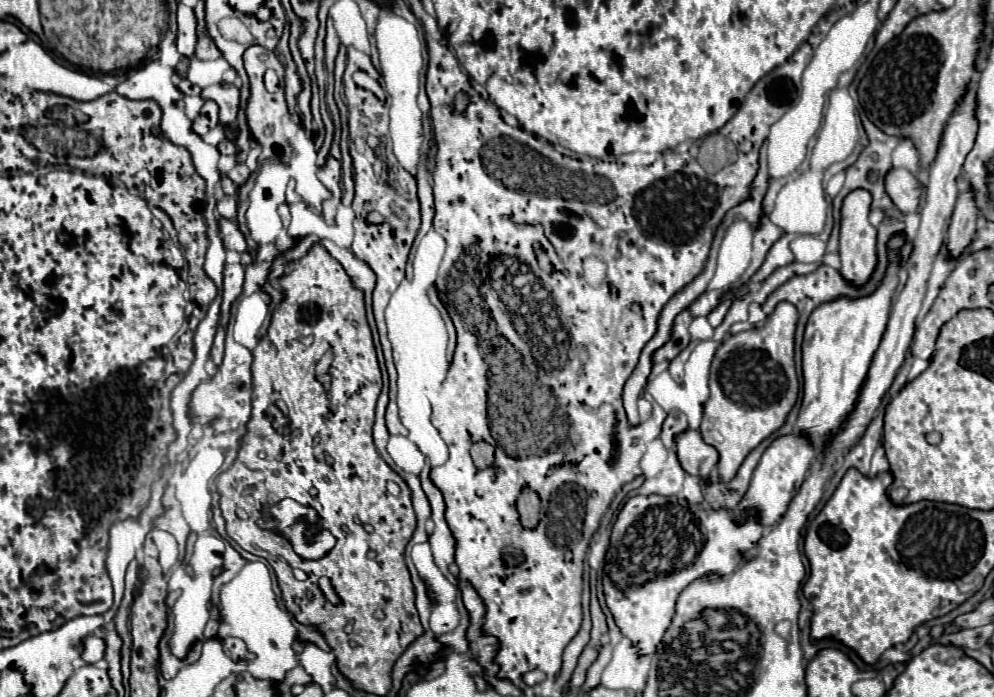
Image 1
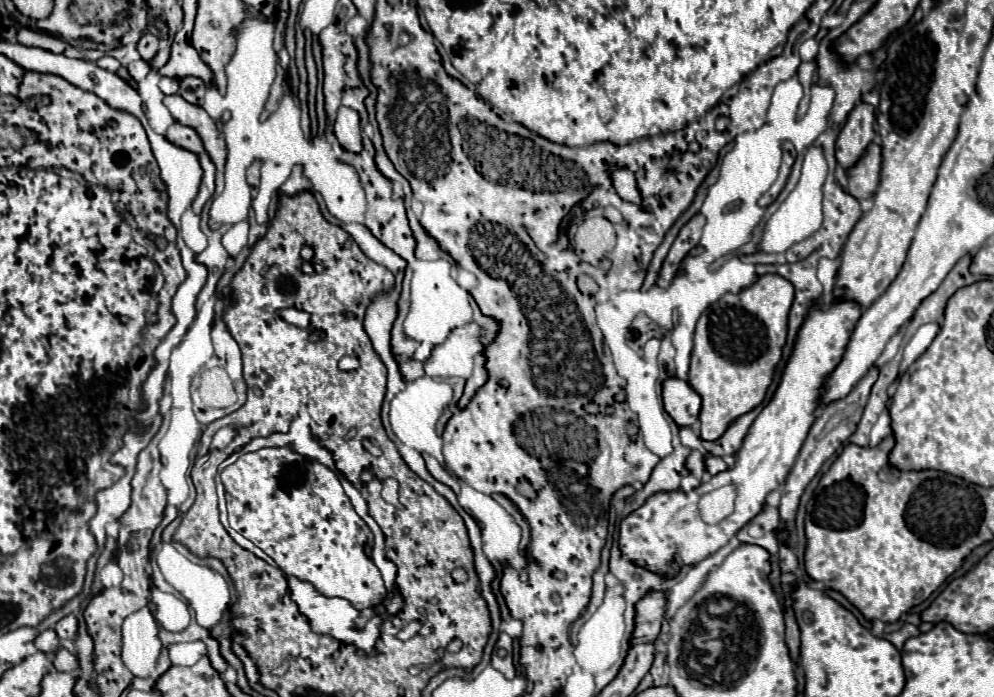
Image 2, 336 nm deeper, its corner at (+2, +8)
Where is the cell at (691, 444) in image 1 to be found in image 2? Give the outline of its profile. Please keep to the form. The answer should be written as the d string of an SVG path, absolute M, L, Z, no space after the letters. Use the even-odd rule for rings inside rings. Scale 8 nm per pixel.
M671 377L663 383L663 403L665 411L681 427L693 427L699 419L701 397L677 377Z

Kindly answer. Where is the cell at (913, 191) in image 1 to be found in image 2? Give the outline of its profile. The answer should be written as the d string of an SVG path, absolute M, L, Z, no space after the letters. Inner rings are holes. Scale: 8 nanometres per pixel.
M871 143L865 155L847 171L847 191L857 199L873 197L881 175L881 147Z

